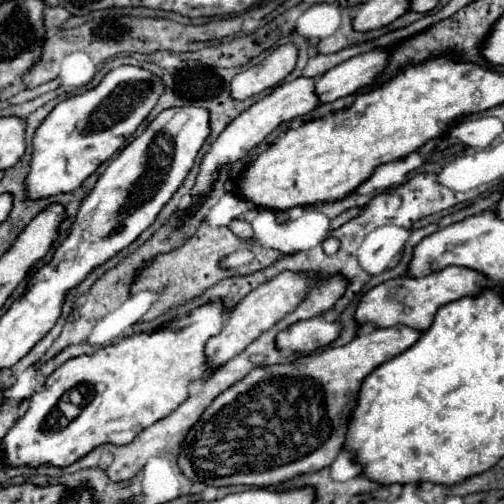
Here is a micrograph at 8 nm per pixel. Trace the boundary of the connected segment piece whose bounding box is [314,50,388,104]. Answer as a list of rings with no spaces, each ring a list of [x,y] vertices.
[[[376,50],[366,52],[364,56],[354,56],[352,60],[346,60],[330,68],[320,78],[316,78],[314,94],[318,96],[320,104],[344,98],[360,90],[362,86],[370,84],[378,74],[384,72],[386,64],[388,64],[388,50]]]

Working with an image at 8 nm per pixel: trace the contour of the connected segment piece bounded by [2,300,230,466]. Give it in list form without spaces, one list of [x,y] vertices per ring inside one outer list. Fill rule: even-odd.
[[[214,300],[184,316],[186,326],[182,328],[162,326],[154,332],[140,332],[134,336],[126,336],[116,344],[98,348],[90,356],[78,356],[64,362],[60,368],[56,368],[54,374],[48,376],[46,386],[30,398],[28,412],[16,422],[16,426],[2,440],[4,442],[2,452],[6,464],[68,466],[100,444],[116,444],[116,446],[130,444],[144,428],[152,426],[156,420],[174,412],[188,398],[188,386],[192,382],[204,380],[204,374],[212,372],[212,366],[204,354],[204,346],[212,336],[216,336],[222,330],[228,314],[230,310],[220,300]]]

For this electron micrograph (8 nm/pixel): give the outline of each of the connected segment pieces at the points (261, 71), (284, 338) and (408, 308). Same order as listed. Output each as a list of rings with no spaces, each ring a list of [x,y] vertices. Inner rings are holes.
[[[292,44],[278,46],[260,64],[250,66],[248,70],[244,70],[232,78],[230,96],[234,100],[246,100],[254,94],[260,94],[268,88],[278,86],[294,70],[296,56],[298,54]]]
[[[316,316],[316,318],[296,322],[292,324],[292,328],[282,330],[276,342],[278,348],[282,350],[288,348],[300,354],[308,354],[332,344],[340,336],[340,332],[342,332],[340,322],[330,320],[326,316]]]
[[[448,266],[440,272],[432,272],[422,278],[404,276],[404,278],[388,280],[388,282],[382,282],[380,286],[372,288],[362,298],[362,302],[358,304],[358,310],[356,310],[356,320],[360,320],[360,324],[378,324],[380,328],[404,324],[404,326],[416,328],[420,332],[426,332],[440,306],[444,306],[452,300],[464,298],[464,296],[478,294],[484,288],[484,286],[478,286],[480,280],[484,280],[484,276],[480,272],[472,272],[470,268],[460,268],[460,266]]]

